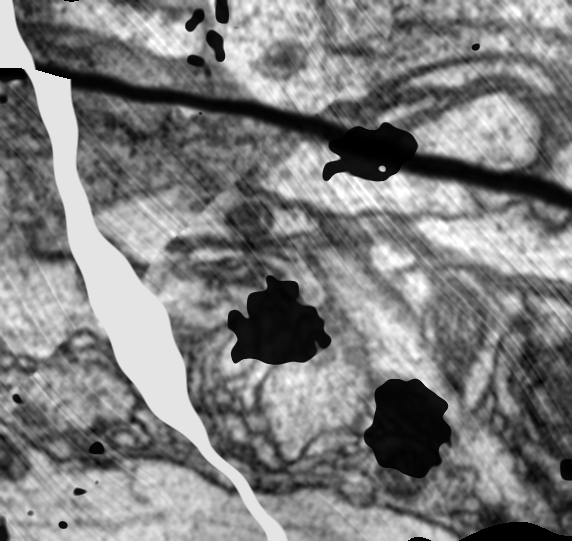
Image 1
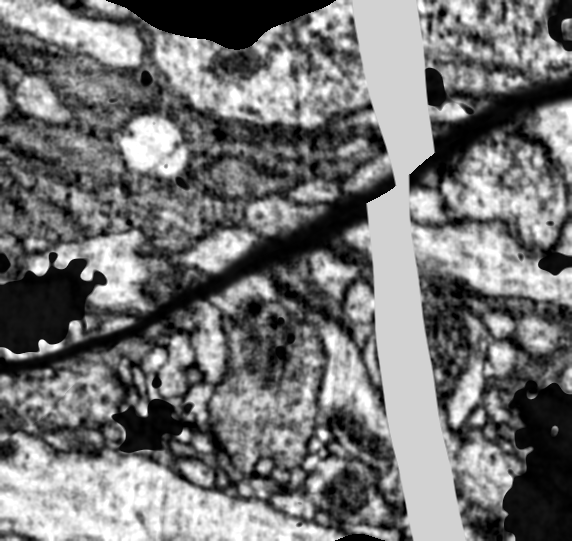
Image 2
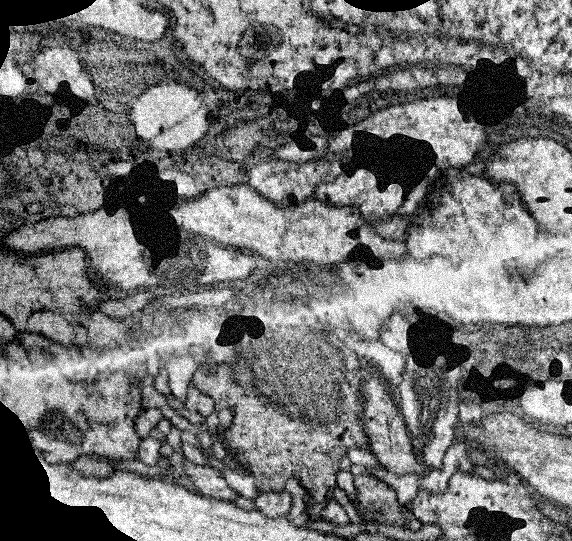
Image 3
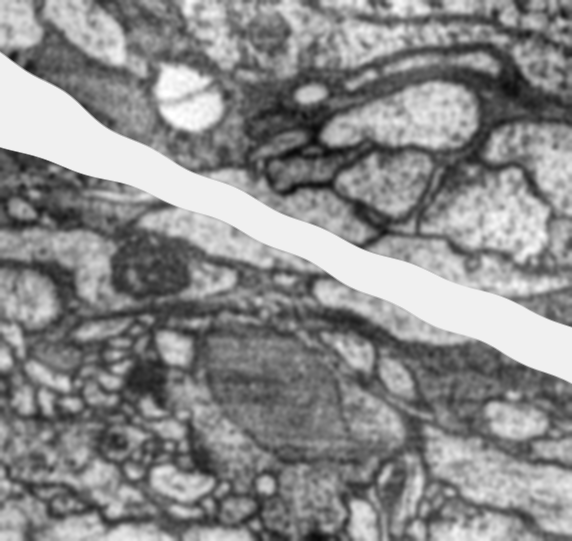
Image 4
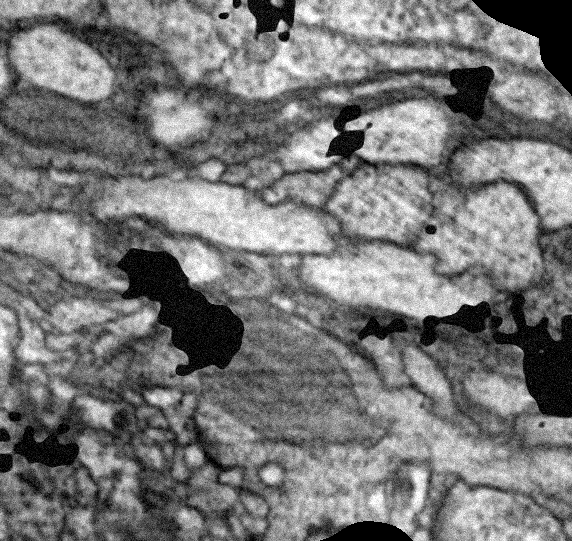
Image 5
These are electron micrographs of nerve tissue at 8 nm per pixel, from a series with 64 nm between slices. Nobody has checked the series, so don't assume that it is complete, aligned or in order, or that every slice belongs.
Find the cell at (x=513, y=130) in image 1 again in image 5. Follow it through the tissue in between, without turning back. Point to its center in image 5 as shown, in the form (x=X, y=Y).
(x=410, y=133)

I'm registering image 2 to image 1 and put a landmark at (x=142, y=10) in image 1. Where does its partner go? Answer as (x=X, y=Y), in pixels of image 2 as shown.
(x=90, y=17)

